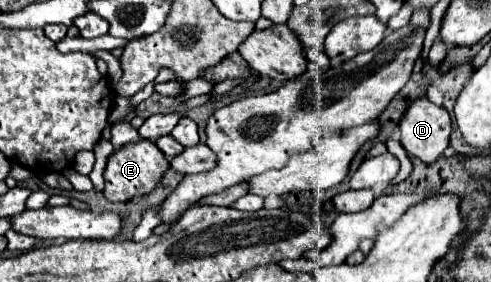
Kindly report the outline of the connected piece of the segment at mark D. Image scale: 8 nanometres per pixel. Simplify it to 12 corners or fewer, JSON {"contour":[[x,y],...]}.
{"contour":[[426,97],[398,127],[406,153],[434,163],[452,129],[448,111]]}

